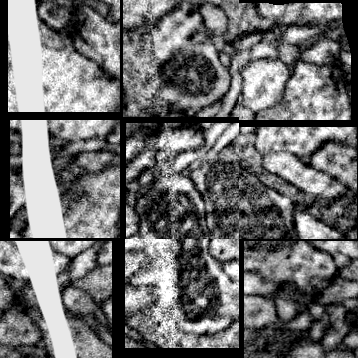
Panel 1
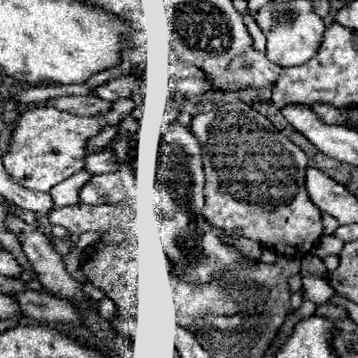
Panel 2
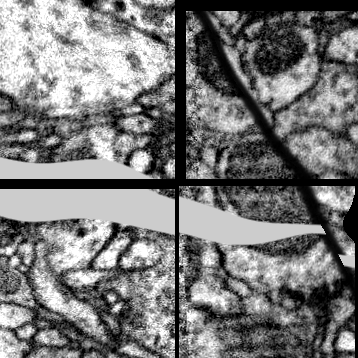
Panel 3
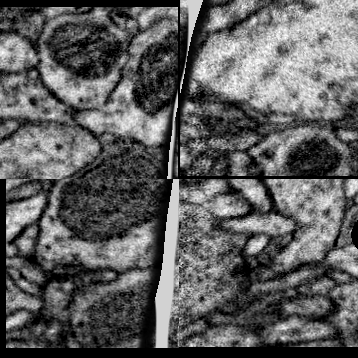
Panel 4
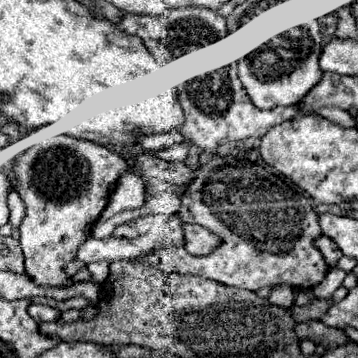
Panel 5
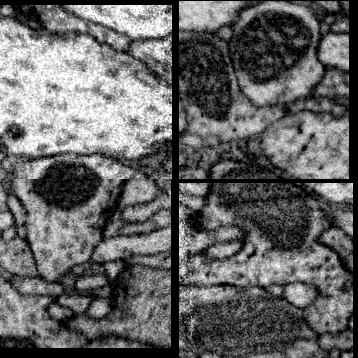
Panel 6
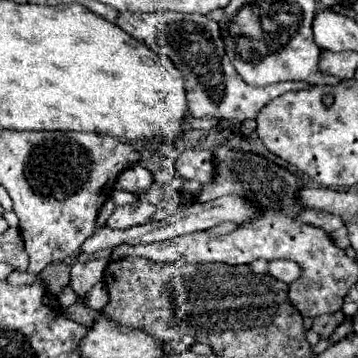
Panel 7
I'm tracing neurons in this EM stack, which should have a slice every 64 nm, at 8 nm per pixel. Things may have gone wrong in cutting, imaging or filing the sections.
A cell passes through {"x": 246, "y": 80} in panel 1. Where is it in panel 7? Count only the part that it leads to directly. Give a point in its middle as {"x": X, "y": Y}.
{"x": 288, "y": 53}

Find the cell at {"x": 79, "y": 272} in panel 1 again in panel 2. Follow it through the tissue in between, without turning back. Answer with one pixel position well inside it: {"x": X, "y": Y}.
{"x": 65, "y": 194}

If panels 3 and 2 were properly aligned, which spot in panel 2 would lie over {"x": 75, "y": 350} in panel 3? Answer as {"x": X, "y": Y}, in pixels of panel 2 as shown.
{"x": 25, "y": 281}

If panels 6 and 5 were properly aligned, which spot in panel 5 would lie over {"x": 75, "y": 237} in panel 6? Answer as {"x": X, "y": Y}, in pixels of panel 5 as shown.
{"x": 64, "y": 239}

